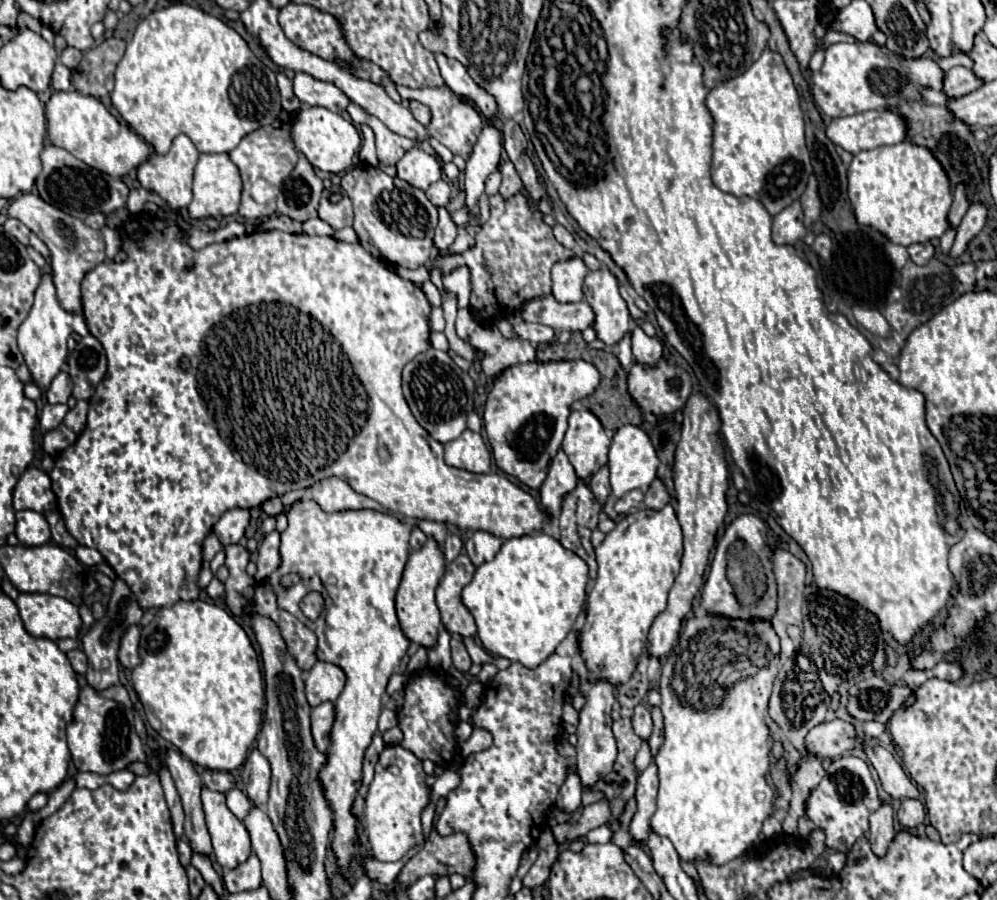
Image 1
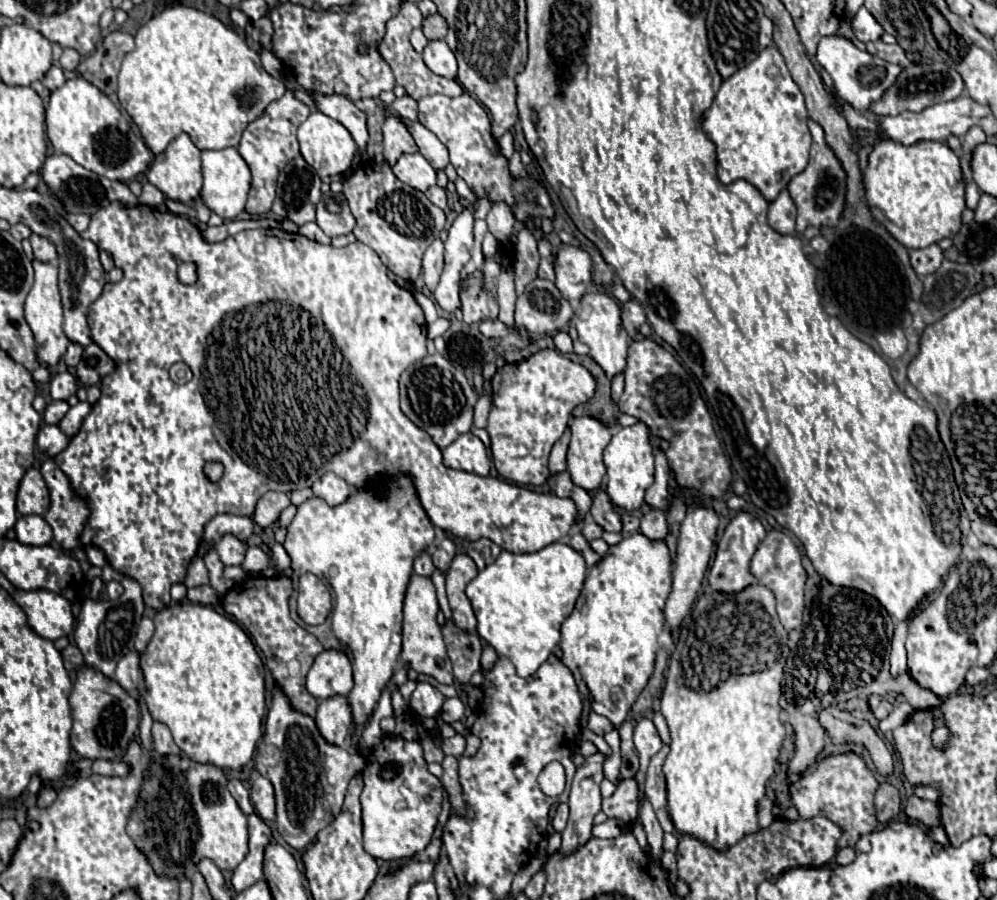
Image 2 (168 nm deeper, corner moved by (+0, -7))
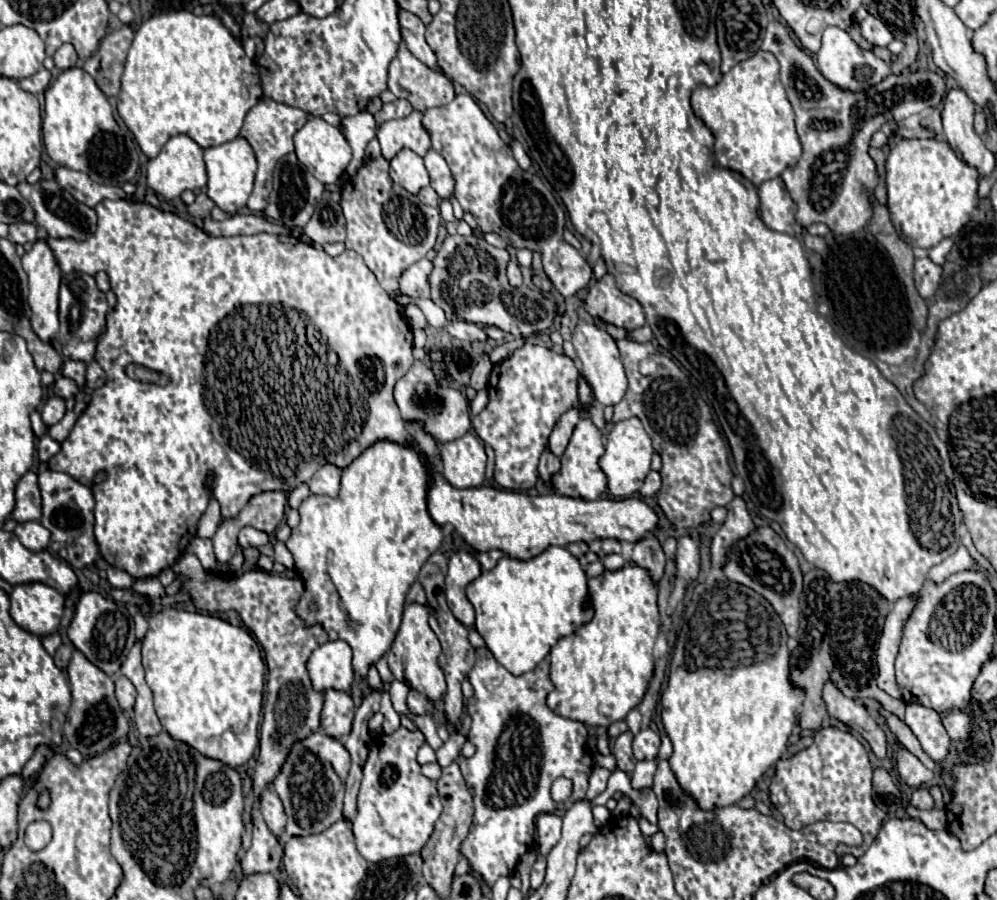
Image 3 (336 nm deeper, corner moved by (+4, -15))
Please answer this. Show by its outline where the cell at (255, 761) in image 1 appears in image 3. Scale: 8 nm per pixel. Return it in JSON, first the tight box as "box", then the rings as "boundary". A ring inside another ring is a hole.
{"box":[260,789,286,837],"boundary":[[[266,789],[260,797],[260,811],[264,815],[264,821],[268,825],[268,829],[280,837],[284,835],[284,827],[286,827],[286,815],[284,815],[284,807],[280,803],[280,797],[272,791]]]}

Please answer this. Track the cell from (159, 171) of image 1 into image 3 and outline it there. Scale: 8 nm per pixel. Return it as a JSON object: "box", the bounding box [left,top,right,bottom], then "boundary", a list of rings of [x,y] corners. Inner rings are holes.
{"box":[146,135,208,199],"boundary":[[[176,135],[172,137],[164,147],[162,151],[158,153],[158,157],[150,159],[148,163],[148,169],[146,169],[146,179],[148,179],[148,185],[162,197],[166,199],[176,199],[180,197],[182,191],[190,189],[190,191],[200,191],[206,181],[208,181],[208,175],[206,175],[206,167],[204,167],[204,157],[202,157],[202,147],[190,139],[188,135]]]}

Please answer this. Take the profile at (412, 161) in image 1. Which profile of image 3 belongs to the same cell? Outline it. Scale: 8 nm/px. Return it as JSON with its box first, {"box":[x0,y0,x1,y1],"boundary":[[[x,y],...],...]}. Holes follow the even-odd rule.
{"box":[390,149,430,195],"boundary":[[[402,149],[390,161],[390,177],[394,183],[398,183],[400,187],[404,187],[414,195],[430,183],[422,157],[416,155],[412,149]]]}

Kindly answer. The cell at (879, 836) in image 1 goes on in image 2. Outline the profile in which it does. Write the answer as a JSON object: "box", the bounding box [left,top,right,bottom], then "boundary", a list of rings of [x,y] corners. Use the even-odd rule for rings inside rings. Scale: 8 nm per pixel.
{"box":[874,783,900,825],"boundary":[[[882,783],[878,787],[878,793],[876,793],[874,809],[876,809],[878,823],[882,823],[882,825],[890,823],[900,813],[900,797],[898,797],[898,791],[892,785]]]}

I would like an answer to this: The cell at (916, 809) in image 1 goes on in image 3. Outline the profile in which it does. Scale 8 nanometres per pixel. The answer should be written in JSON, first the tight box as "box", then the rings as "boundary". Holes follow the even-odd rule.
{"box":[910,787,932,809],"boundary":[[[928,787],[916,789],[916,791],[912,793],[912,797],[910,797],[910,803],[912,803],[914,807],[918,807],[918,809],[932,809],[932,795],[930,795]]]}

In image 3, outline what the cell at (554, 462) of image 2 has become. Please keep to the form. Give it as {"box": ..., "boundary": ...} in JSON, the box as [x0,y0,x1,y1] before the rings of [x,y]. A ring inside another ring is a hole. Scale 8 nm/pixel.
{"box":[548,407,582,457],"boundary":[[[580,407],[568,409],[568,411],[558,419],[558,423],[556,423],[556,427],[552,429],[550,439],[548,439],[548,447],[550,447],[550,451],[552,451],[554,455],[562,457],[562,453],[564,453],[564,449],[566,449],[570,437],[572,437],[574,425],[576,425],[580,419],[582,419]]]}

